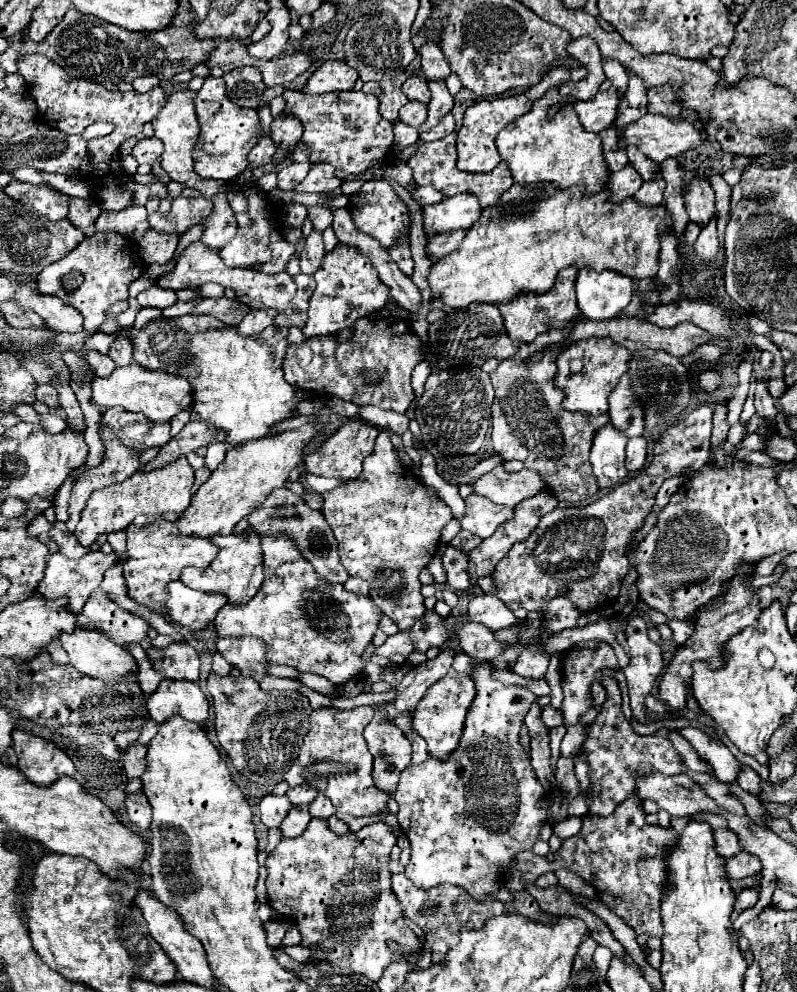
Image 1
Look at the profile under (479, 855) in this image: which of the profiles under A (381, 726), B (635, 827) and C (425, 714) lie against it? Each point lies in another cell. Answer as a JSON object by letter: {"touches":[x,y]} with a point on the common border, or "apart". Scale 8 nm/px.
{"A":{"touches":[398,777]},"B":{"touches":[512,862]},"C":{"touches":[464,724]}}

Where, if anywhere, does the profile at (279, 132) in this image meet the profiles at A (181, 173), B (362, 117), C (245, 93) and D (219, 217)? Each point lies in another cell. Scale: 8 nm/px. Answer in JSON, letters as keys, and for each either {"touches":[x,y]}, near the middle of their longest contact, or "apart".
{"A":"apart","B":{"touches":[298,121]},"C":"apart","D":"apart"}

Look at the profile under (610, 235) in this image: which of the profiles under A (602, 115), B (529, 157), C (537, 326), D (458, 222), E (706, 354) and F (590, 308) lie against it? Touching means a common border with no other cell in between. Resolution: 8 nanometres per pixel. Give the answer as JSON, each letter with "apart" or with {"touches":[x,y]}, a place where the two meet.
{"A":"apart","B":{"touches":[542,183]},"C":{"touches":[538,293]},"D":{"touches":[475,221]},"E":"apart","F":{"touches":[608,269]}}

